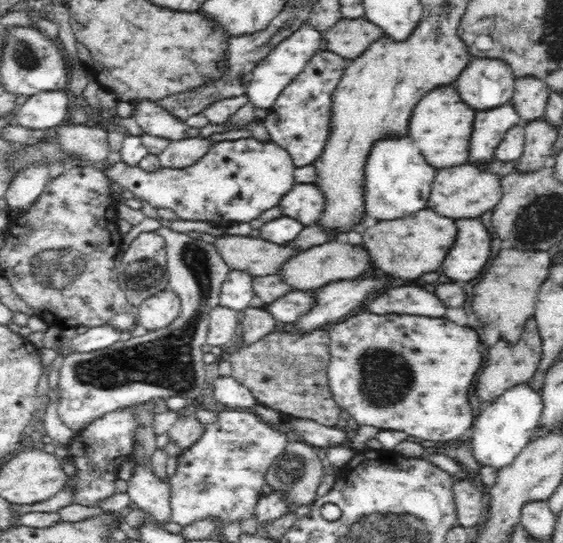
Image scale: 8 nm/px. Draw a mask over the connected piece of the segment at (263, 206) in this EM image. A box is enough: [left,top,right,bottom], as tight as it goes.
[96,139,296,223]

